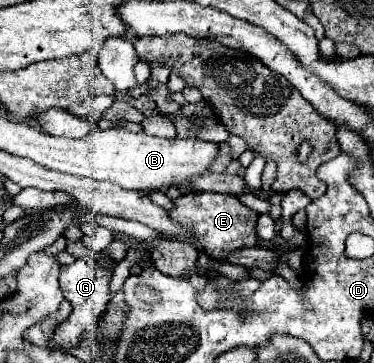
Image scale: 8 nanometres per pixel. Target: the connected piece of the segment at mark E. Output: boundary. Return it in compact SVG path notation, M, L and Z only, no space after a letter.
M190 192L182 194L180 198L172 200L172 210L168 216L190 228L198 242L202 244L202 250L208 252L214 260L224 260L230 252L238 248L253 247L257 243L256 224L259 214L246 208L238 202L236 196L230 194L216 194L216 192Z

